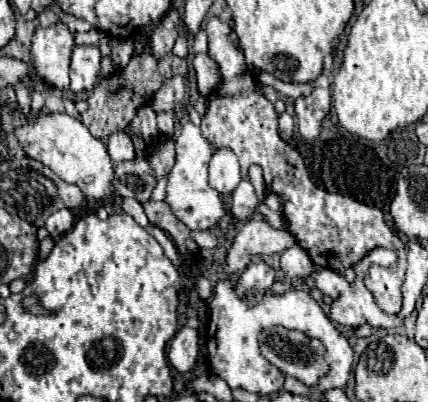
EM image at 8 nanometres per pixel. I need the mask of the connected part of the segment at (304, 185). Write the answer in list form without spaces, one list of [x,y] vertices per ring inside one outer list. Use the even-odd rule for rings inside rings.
[[[214,16],[214,18],[210,18],[210,22],[208,22],[208,26],[206,26],[206,32],[208,32],[208,56],[210,56],[212,60],[214,60],[214,64],[216,64],[216,68],[218,68],[218,72],[220,72],[220,82],[218,82],[218,86],[216,86],[216,88],[214,88],[214,90],[210,92],[210,96],[208,96],[208,110],[206,110],[206,116],[202,118],[202,134],[204,134],[204,138],[206,138],[206,140],[208,140],[208,142],[210,142],[210,144],[212,144],[214,148],[230,148],[230,150],[232,150],[232,152],[234,152],[234,154],[238,156],[238,160],[240,160],[240,168],[242,168],[242,178],[244,178],[244,180],[248,180],[248,166],[250,166],[250,164],[260,164],[260,166],[262,166],[262,170],[264,170],[264,182],[266,182],[266,190],[268,190],[268,192],[274,192],[274,194],[276,194],[276,196],[278,196],[278,198],[282,200],[282,214],[284,214],[284,222],[286,222],[286,230],[288,230],[288,232],[290,232],[290,234],[292,234],[292,236],[296,238],[298,246],[302,246],[302,248],[306,250],[306,254],[310,256],[310,260],[312,260],[312,262],[314,262],[316,266],[320,266],[320,268],[332,268],[332,270],[336,270],[338,274],[342,274],[342,276],[344,276],[344,272],[346,272],[348,268],[352,268],[352,266],[354,266],[356,262],[360,262],[360,260],[362,260],[362,258],[364,258],[364,256],[366,256],[366,254],[368,254],[368,252],[370,252],[372,248],[390,248],[390,250],[396,250],[397,256],[398,258],[400,258],[400,260],[397,259],[396,266],[398,266],[398,262],[402,262],[402,272],[404,272],[405,266],[407,266],[407,258],[406,258],[406,252],[404,250],[405,249],[404,242],[402,242],[402,240],[400,240],[400,238],[398,238],[398,236],[396,236],[396,234],[394,234],[394,232],[392,232],[392,230],[390,230],[390,228],[386,226],[386,222],[384,222],[384,216],[382,216],[382,210],[380,210],[380,208],[376,208],[376,206],[366,206],[366,204],[362,204],[362,202],[358,202],[358,200],[354,200],[354,198],[350,198],[350,196],[342,196],[342,194],[330,194],[330,192],[326,192],[326,190],[318,188],[318,186],[316,186],[316,184],[314,184],[314,182],[312,182],[312,180],[308,178],[308,170],[306,170],[306,164],[304,164],[304,158],[302,158],[302,154],[300,154],[300,152],[298,152],[298,150],[296,150],[294,146],[290,146],[290,144],[288,144],[286,140],[282,140],[282,138],[280,138],[280,134],[278,134],[278,114],[276,114],[276,110],[274,110],[274,104],[272,104],[272,102],[268,102],[268,100],[266,100],[266,96],[264,96],[264,94],[260,92],[260,86],[258,86],[256,78],[254,78],[254,76],[252,76],[252,74],[248,72],[248,68],[246,68],[246,62],[244,62],[244,56],[242,56],[242,52],[240,52],[240,50],[238,50],[238,48],[236,48],[234,44],[230,44],[230,40],[228,40],[228,32],[230,32],[228,24],[224,24],[224,22],[220,20],[220,18],[216,18],[216,16]]]

